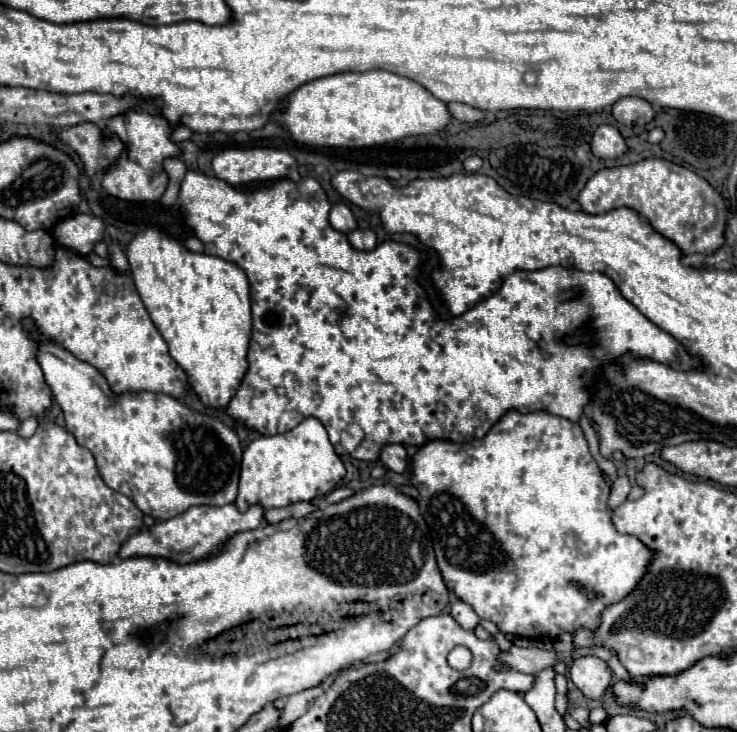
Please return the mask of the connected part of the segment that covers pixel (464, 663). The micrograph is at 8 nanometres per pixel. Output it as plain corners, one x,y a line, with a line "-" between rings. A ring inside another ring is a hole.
456,646
456,648
448,654
448,662
450,662
450,666
452,666
454,670
466,670
466,668
470,668
470,664
472,664
472,654
470,654
470,650
464,648
464,646

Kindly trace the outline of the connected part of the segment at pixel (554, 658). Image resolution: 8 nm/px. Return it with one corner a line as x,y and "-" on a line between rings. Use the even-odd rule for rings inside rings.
512,646
508,652
500,654
500,662
504,666
518,670
518,672
536,674
540,670
554,668
558,662
558,654
554,648
538,648
538,646
518,648
518,646

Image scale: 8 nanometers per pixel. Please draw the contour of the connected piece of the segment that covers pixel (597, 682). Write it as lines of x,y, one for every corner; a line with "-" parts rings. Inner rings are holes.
582,656
572,662
570,680
586,698
600,700
612,686
612,670
598,656

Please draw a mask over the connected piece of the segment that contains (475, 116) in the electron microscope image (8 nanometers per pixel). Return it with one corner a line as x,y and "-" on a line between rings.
450,102
448,104
448,108
450,108
450,112
452,112
452,116
456,118
456,120
462,120
462,122
482,122
484,120
484,112
482,110
478,110
478,108
472,108
472,106
468,106
468,104
460,104
460,102

